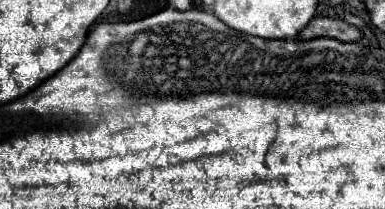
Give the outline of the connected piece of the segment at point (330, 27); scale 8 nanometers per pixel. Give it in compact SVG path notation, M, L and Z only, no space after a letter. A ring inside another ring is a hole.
M313 17L305 29L299 33L303 41L315 39L315 37L333 37L337 41L359 41L361 31L353 25L341 21L341 19L329 19L329 17Z

